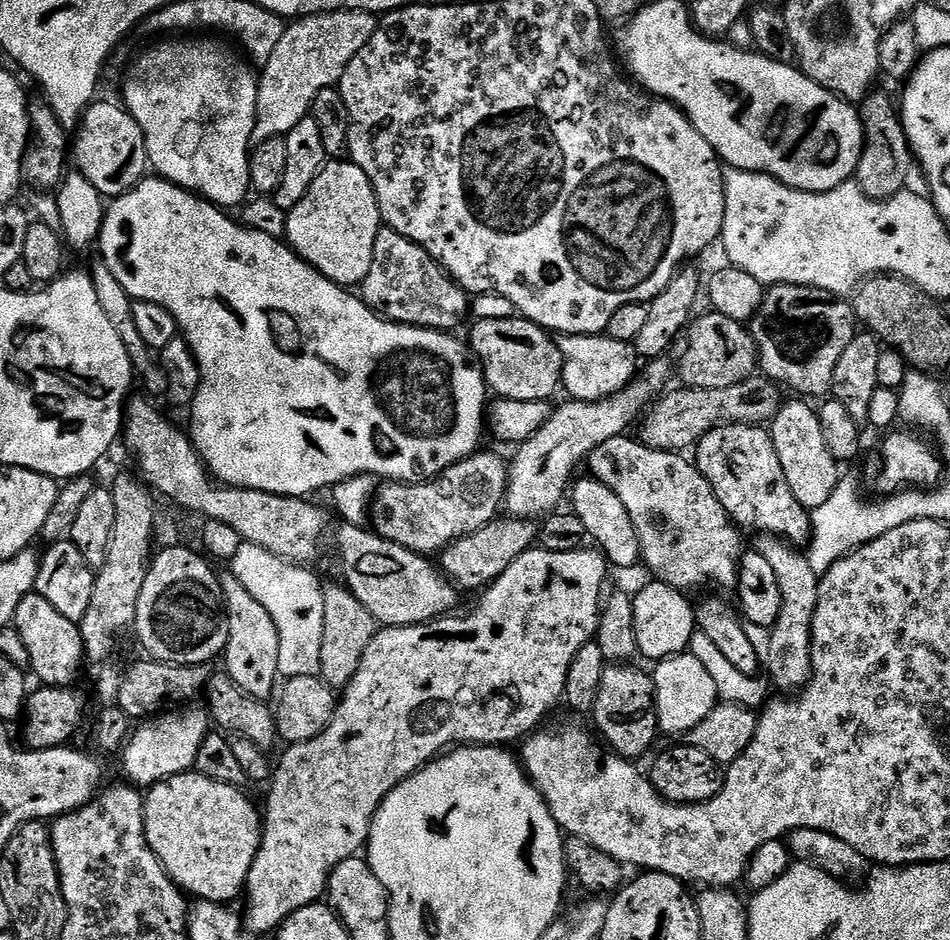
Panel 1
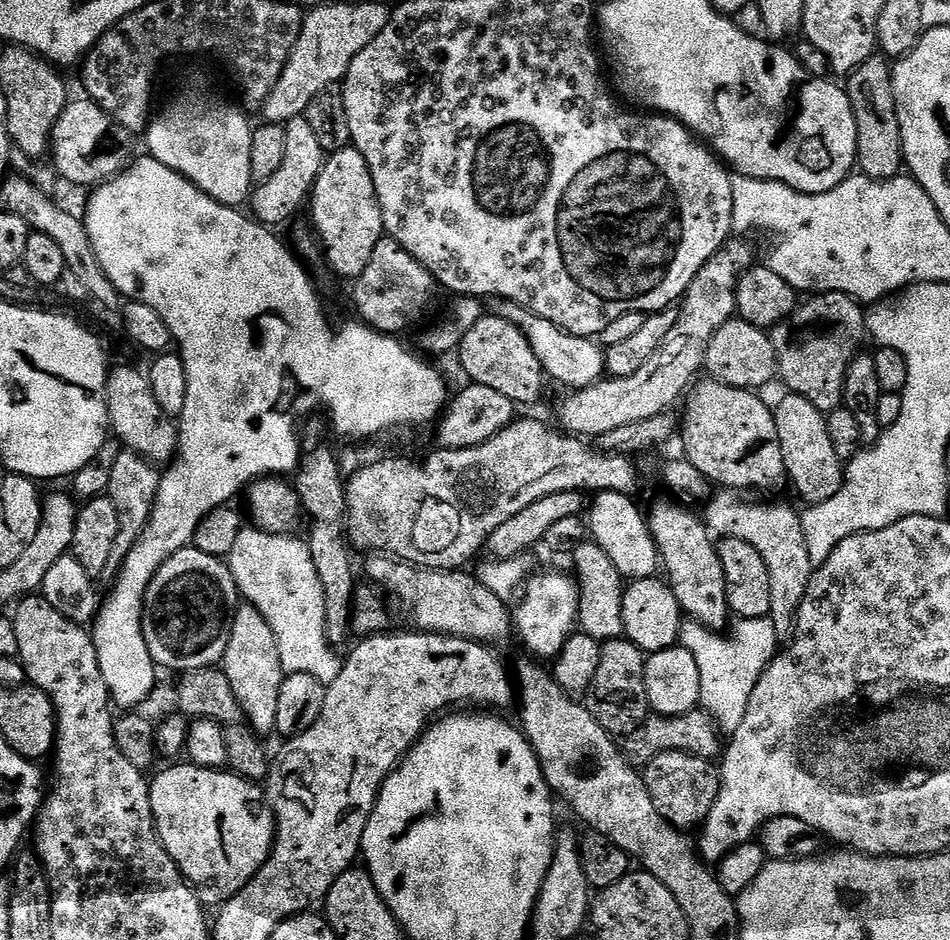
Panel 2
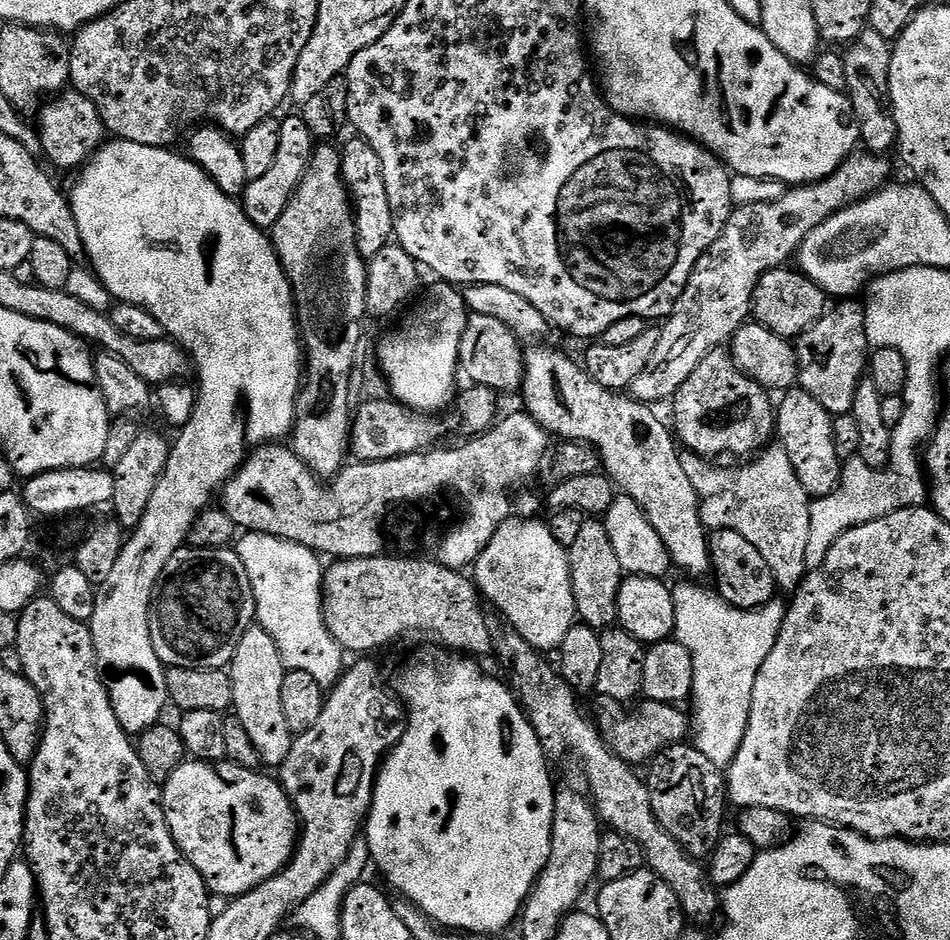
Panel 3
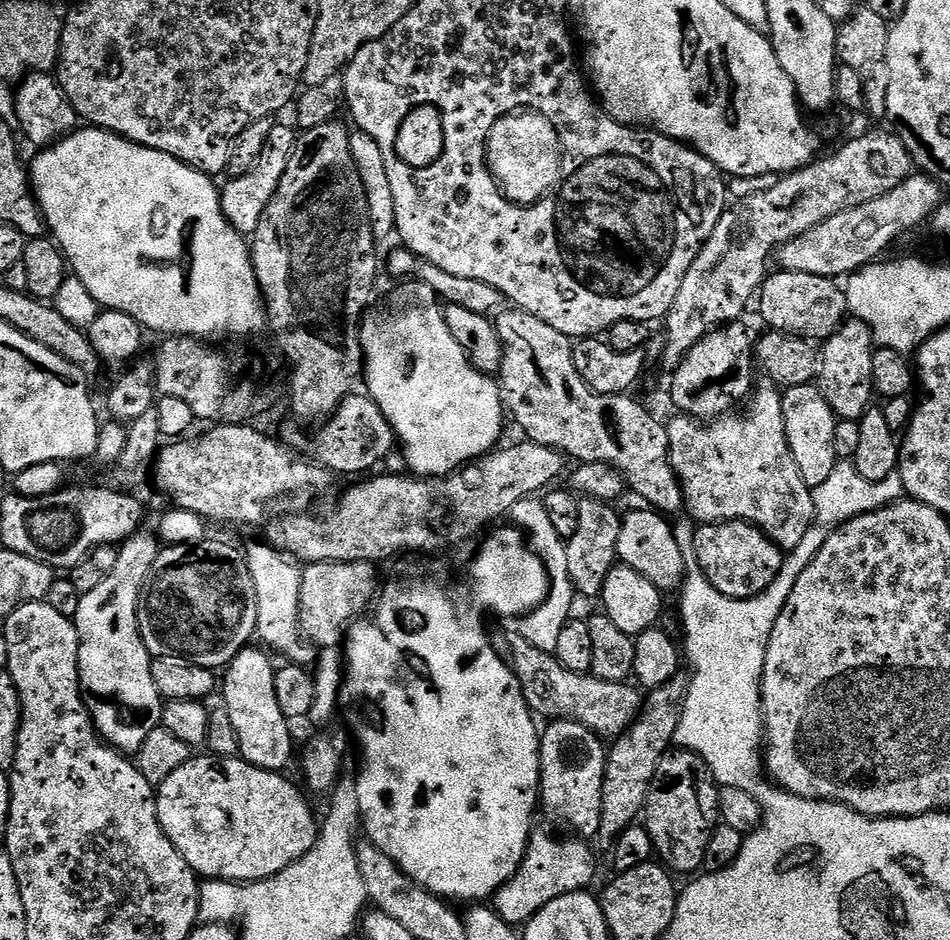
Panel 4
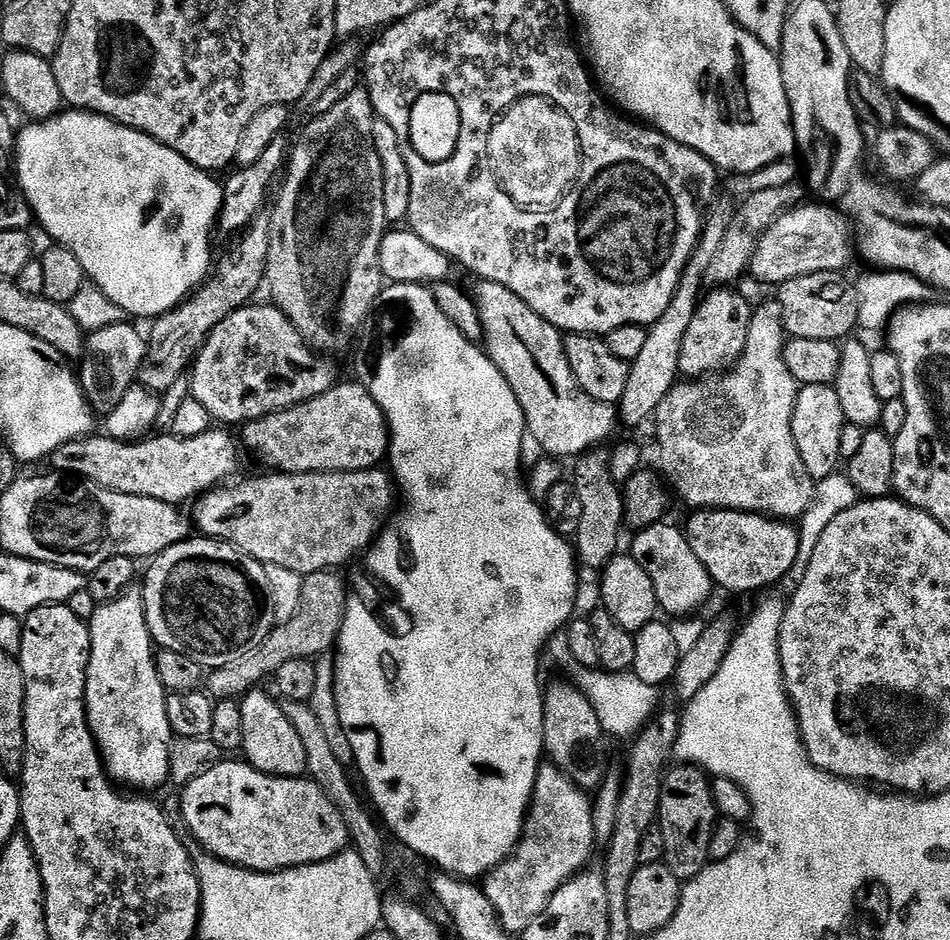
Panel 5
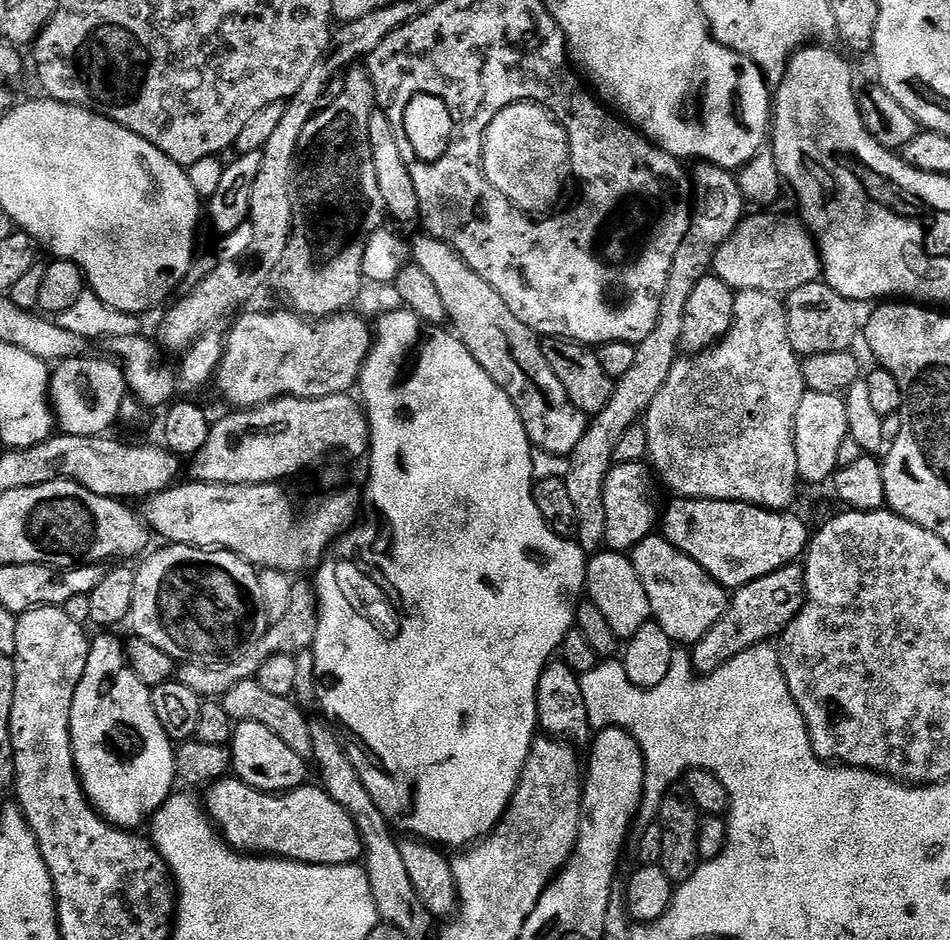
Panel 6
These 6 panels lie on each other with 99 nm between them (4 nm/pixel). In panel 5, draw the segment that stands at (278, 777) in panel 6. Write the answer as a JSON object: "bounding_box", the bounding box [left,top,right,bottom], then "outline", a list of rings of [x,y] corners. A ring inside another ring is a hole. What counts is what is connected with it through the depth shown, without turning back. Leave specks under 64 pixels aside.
{"bounding_box":[240,690,308,777],"outline":[[[253,690],[240,700],[242,710],[242,734],[244,746],[242,756],[252,767],[271,776],[303,777],[308,770],[306,749],[302,747],[302,738],[298,738],[298,730],[284,713],[275,695],[267,696],[264,690]]]}

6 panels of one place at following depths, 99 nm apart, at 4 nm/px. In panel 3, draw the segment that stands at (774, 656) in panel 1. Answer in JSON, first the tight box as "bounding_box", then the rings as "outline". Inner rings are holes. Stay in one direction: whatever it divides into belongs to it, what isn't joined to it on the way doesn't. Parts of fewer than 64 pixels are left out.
{"bounding_box":[681,442,812,593],"outline":[[[779,442],[769,443],[763,452],[751,457],[741,468],[719,468],[719,463],[705,460],[694,452],[681,451],[682,470],[686,470],[690,483],[700,499],[700,521],[705,528],[715,530],[734,530],[750,542],[750,546],[758,549],[758,554],[766,558],[766,566],[770,566],[770,574],[774,574],[777,589],[795,593],[804,581],[806,569],[806,545],[810,538],[810,510],[812,500],[802,490],[802,482],[798,482],[798,474],[794,474],[794,466],[790,466],[790,454]]]}

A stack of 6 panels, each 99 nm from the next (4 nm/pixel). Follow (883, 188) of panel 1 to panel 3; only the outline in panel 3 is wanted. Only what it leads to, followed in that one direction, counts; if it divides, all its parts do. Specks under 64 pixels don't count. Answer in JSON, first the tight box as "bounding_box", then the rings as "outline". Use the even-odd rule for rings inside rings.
{"bounding_box":[843,26,900,154],"outline":[[[871,26],[865,28],[864,33],[860,35],[859,40],[847,45],[846,51],[843,53],[844,65],[846,66],[846,84],[848,86],[847,98],[852,103],[852,109],[856,115],[856,121],[860,127],[860,144],[863,145],[869,153],[888,154],[892,148],[897,147],[900,135],[898,134],[898,126],[894,118],[894,110],[892,109],[892,100],[888,97],[890,90],[890,58],[892,57],[893,45],[886,38],[882,38],[882,34],[878,34],[878,30],[874,30]]]}

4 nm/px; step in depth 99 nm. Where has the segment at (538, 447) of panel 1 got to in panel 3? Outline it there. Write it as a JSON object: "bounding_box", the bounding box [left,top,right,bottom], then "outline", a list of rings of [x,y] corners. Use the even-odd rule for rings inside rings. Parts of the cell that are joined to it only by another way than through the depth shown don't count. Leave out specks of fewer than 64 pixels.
{"bounding_box":[630,152,892,406],"outline":[[[855,152],[844,160],[842,166],[826,179],[814,184],[803,184],[791,187],[780,199],[770,203],[750,203],[739,205],[733,209],[722,234],[703,252],[702,258],[695,263],[687,285],[679,296],[675,308],[662,324],[658,347],[655,348],[646,370],[634,378],[630,389],[632,399],[641,404],[656,406],[659,400],[671,401],[682,383],[686,382],[694,372],[698,363],[706,354],[725,345],[733,333],[747,323],[751,315],[753,292],[757,288],[762,275],[772,269],[781,268],[789,263],[791,257],[799,251],[804,240],[830,217],[848,208],[859,200],[880,191],[891,181],[892,172],[888,158],[877,153]]]}

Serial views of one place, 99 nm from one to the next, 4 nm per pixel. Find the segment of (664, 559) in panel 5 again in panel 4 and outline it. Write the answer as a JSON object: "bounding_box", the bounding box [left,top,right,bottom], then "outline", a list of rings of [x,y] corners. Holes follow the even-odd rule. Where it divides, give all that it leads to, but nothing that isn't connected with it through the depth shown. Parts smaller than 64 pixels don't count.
{"bounding_box":[618,506,686,594],"outline":[[[640,506],[637,512],[625,515],[618,534],[618,560],[627,568],[638,570],[638,574],[650,578],[661,593],[669,594],[672,591],[675,593],[683,585],[686,567],[684,552],[676,541],[676,532],[664,520],[667,519],[661,513],[648,506]]]}

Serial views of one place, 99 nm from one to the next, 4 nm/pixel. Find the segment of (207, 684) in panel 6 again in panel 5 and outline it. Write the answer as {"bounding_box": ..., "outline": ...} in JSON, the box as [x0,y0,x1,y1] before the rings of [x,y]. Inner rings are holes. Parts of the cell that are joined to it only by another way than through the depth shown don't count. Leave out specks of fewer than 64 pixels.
{"bounding_box":[206,571,349,700],"outline":[[[335,571],[315,572],[303,577],[301,582],[301,598],[298,602],[296,612],[292,617],[283,622],[277,623],[271,634],[266,639],[259,641],[254,650],[242,654],[234,662],[230,662],[221,668],[211,669],[206,676],[206,691],[209,696],[216,700],[234,700],[243,697],[253,691],[264,679],[275,677],[278,666],[282,662],[294,660],[312,660],[323,652],[331,653],[336,647],[336,641],[340,639],[340,627],[344,621],[344,607],[348,601],[349,589],[346,584],[339,580]]]}

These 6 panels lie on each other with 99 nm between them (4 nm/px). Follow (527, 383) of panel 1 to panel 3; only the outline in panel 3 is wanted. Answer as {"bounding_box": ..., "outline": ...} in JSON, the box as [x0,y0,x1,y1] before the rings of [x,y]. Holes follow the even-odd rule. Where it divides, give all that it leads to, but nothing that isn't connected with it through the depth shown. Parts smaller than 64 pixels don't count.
{"bounding_box":[459,314,525,394],"outline":[[[483,314],[469,315],[466,330],[462,334],[462,342],[460,343],[459,371],[463,375],[465,372],[472,379],[469,381],[473,385],[481,384],[497,394],[503,394],[503,392],[519,393],[524,383],[524,354],[525,349],[522,347],[522,342],[510,330],[510,326],[498,322],[498,318],[485,318]]]}

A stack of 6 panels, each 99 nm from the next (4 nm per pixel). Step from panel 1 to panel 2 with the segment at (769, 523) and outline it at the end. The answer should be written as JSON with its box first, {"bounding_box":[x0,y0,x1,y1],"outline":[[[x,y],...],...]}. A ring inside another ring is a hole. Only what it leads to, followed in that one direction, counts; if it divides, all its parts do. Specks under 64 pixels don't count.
{"bounding_box":[682,378,788,494],"outline":[[[704,378],[701,384],[699,382],[691,385],[690,391],[687,393],[686,401],[688,405],[684,408],[684,424],[682,420],[682,432],[684,428],[684,452],[682,452],[683,459],[689,460],[694,466],[694,470],[698,470],[704,477],[707,478],[713,485],[719,486],[724,490],[735,490],[741,494],[760,494],[756,492],[772,492],[775,488],[780,488],[786,484],[786,477],[788,471],[784,465],[782,458],[782,446],[778,442],[778,426],[776,425],[776,413],[768,404],[763,400],[763,395],[757,394],[755,391],[746,388],[735,388],[734,386],[726,386],[722,382],[713,380],[711,378]]]}

